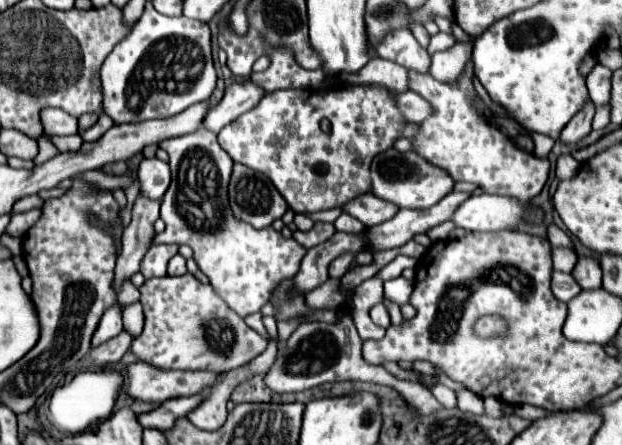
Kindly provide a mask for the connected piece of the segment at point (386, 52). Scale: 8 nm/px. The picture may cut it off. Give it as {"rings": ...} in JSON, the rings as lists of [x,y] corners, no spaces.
{"rings":[[[408,28],[388,32],[374,50],[384,60],[392,60],[404,68],[412,68],[418,72],[428,72],[430,56]]]}

